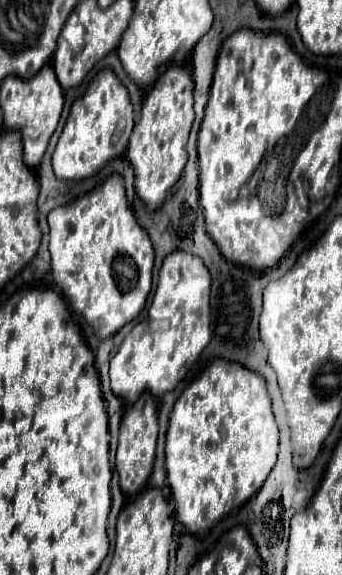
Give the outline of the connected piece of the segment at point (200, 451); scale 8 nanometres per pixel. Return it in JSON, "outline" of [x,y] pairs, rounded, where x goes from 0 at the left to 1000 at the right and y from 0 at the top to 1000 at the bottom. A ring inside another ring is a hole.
{"outline":[[[649,621],[620,624],[608,638],[532,680],[497,718],[482,812],[520,906],[579,934],[602,930],[632,913],[632,906],[754,857],[754,847],[778,837],[789,816],[807,805],[807,788],[813,743],[795,722],[772,659],[708,631],[684,631]]]}

